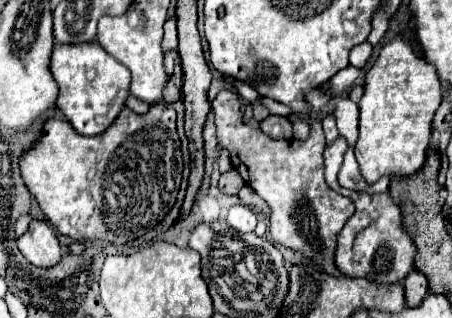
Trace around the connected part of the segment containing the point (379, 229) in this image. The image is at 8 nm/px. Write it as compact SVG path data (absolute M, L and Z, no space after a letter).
M342 136L334 144L326 146L326 150L324 150L324 166L326 166L328 186L338 194L348 196L356 206L354 216L346 222L344 230L338 234L336 266L344 276L350 276L350 278L366 278L376 284L402 284L404 278L414 270L416 248L414 248L410 236L402 230L400 208L392 202L390 194L370 196L366 192L342 188L338 184L338 172L342 168L344 150L348 150L348 144Z

